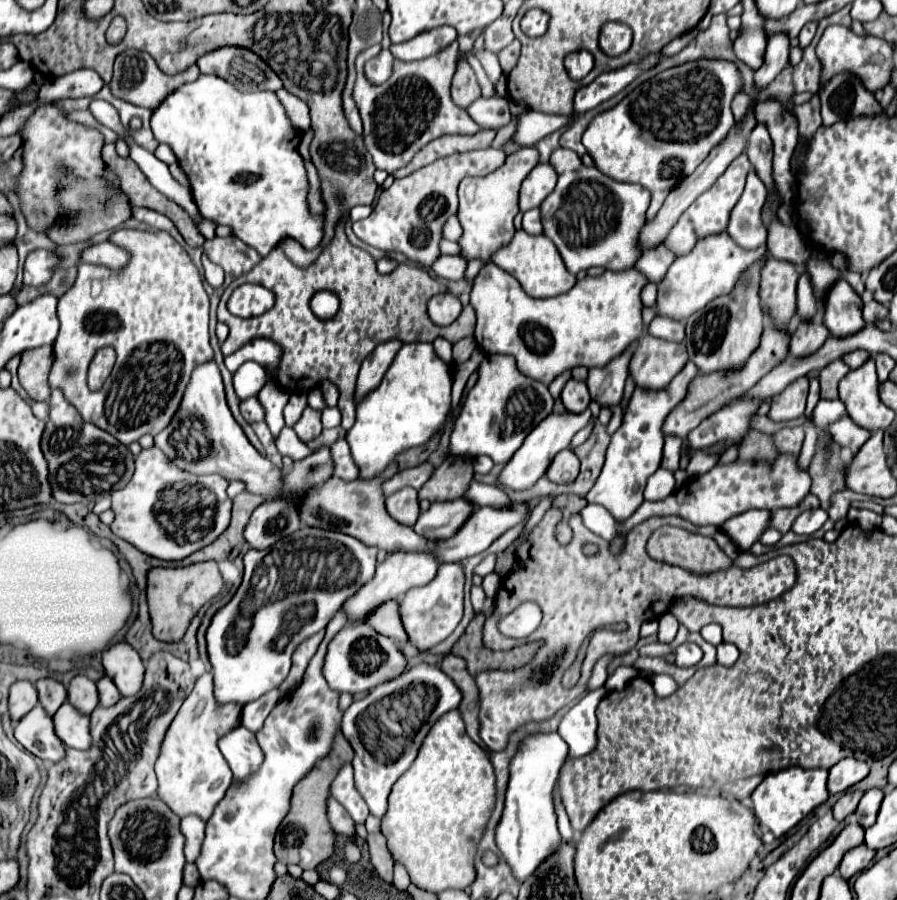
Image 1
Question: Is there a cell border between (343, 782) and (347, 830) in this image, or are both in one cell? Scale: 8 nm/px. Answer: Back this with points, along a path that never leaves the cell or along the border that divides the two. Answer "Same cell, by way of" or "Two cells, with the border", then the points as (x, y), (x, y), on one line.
Two cells, with the border (330, 795), (343, 805), (343, 808), (347, 810), (349, 816), (356, 823)

